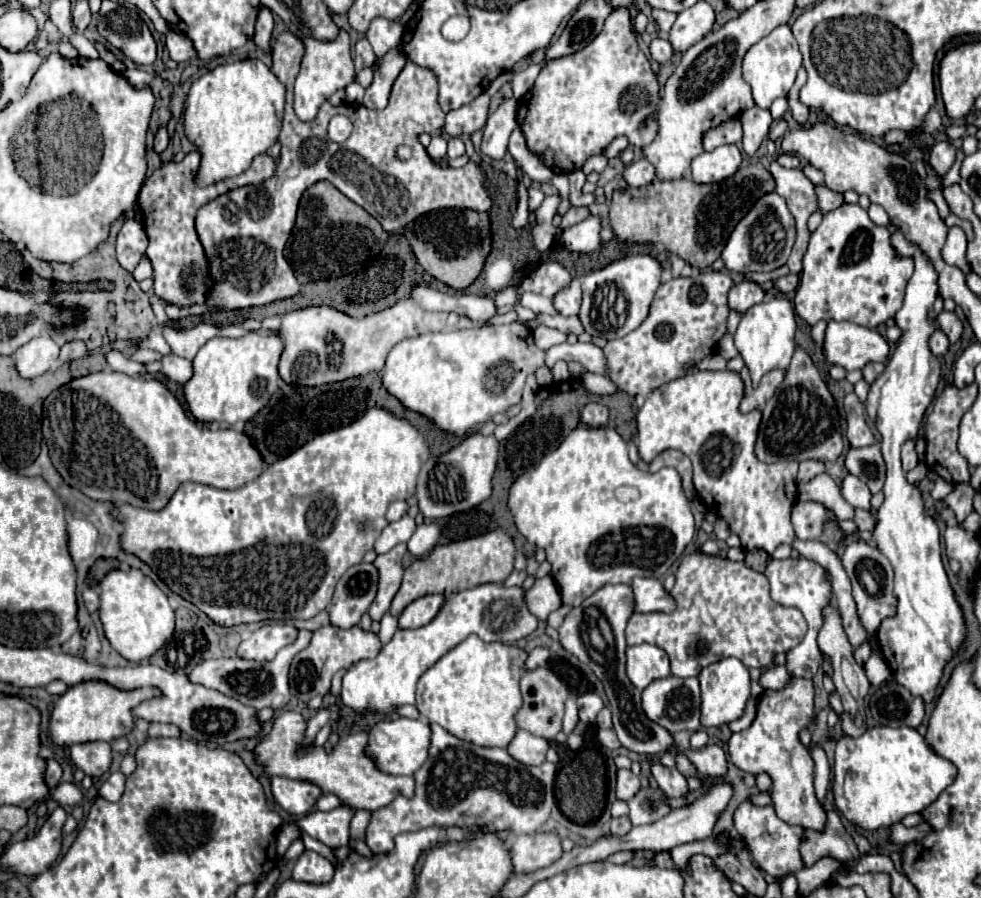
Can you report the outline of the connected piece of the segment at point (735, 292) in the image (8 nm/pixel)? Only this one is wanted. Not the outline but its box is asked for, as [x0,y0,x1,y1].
[728,280,764,312]

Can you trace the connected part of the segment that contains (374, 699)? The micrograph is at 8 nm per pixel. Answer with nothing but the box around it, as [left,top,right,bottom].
[340,584,538,714]

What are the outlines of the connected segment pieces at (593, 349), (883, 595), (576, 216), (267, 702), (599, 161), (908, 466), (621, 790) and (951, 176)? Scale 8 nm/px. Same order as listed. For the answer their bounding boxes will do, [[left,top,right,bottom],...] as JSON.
[[546,342,608,376],[842,540,896,648],[562,208,590,228],[190,630,312,710],[582,154,606,174],[902,440,918,472],[616,770,640,800],[944,150,964,186]]

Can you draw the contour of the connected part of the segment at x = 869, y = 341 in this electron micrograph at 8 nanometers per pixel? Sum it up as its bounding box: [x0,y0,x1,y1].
[824,322,890,370]

